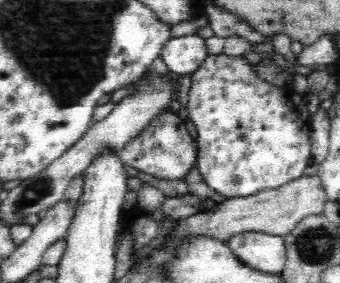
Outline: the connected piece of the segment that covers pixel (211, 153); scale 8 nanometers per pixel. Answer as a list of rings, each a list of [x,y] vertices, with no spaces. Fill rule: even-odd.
[[[207,55],[203,66],[195,71],[188,92],[189,116],[196,126],[198,173],[209,188],[226,199],[257,194],[265,189],[275,189],[297,180],[312,164],[310,153],[310,118],[308,97],[293,92],[293,86],[277,88],[255,76],[251,66],[241,58],[227,55]]]

